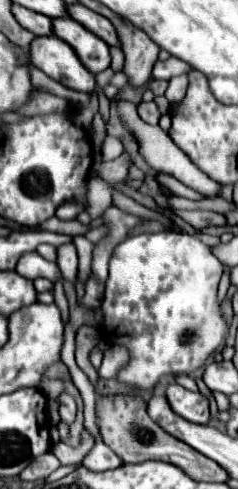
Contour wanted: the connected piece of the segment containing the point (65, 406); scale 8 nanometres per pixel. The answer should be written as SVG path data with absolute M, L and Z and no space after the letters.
M64 392L64 394L58 396L58 400L60 400L60 418L64 422L72 424L74 418L76 418L76 402L74 402L74 398Z

